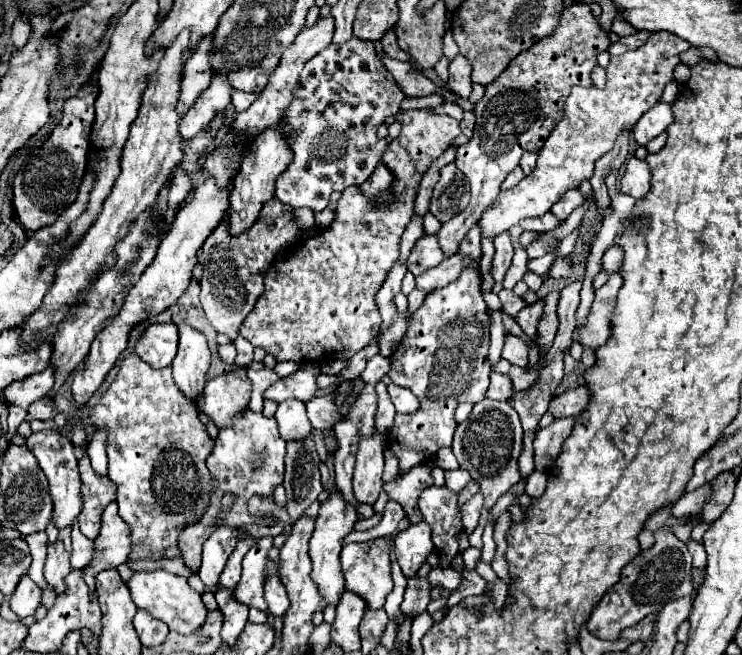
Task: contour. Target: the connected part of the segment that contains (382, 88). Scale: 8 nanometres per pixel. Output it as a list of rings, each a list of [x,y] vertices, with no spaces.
[[[352,38],[352,42],[342,46],[330,44],[326,50],[316,54],[316,58],[312,58],[300,72],[300,82],[292,92],[292,102],[288,110],[284,110],[284,120],[280,120],[294,158],[276,182],[276,198],[292,208],[306,206],[318,212],[328,206],[332,192],[342,192],[348,186],[364,184],[378,166],[380,154],[386,150],[386,140],[378,138],[376,132],[388,116],[396,116],[400,112],[402,98],[404,92],[376,56],[372,42]]]

